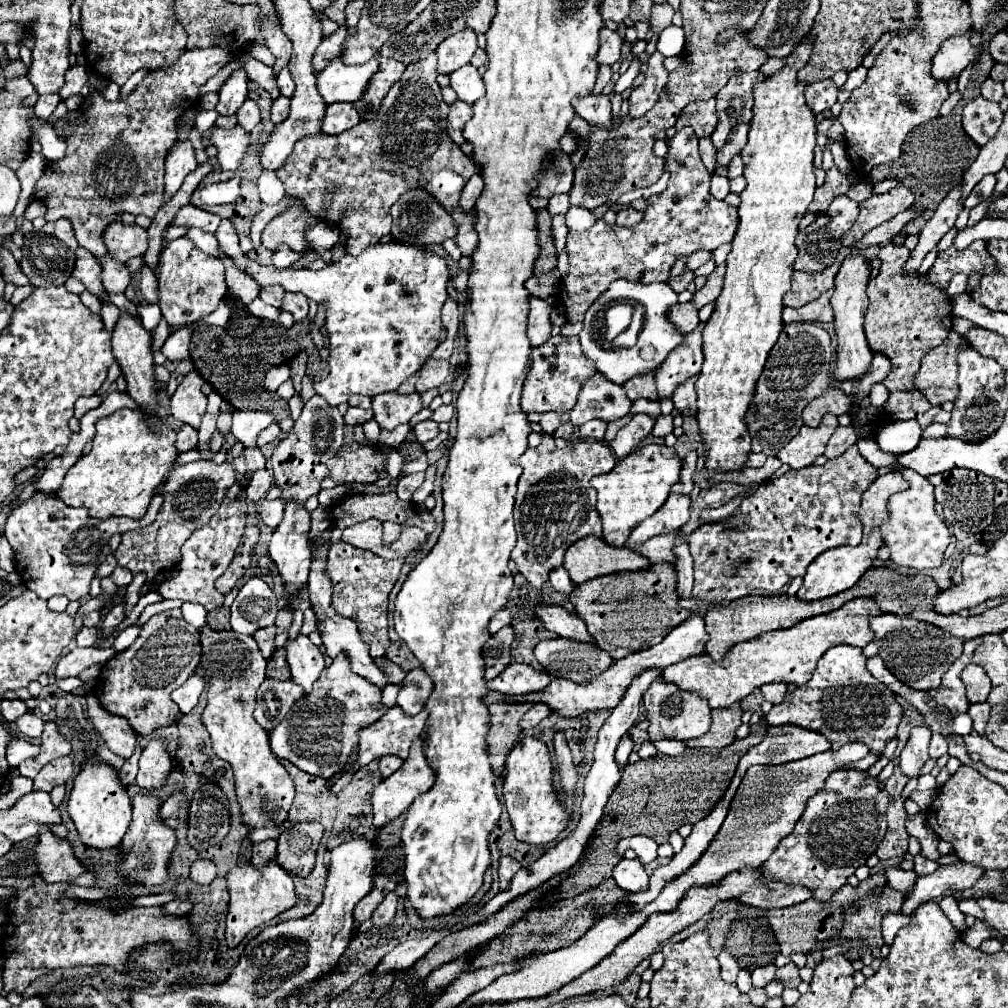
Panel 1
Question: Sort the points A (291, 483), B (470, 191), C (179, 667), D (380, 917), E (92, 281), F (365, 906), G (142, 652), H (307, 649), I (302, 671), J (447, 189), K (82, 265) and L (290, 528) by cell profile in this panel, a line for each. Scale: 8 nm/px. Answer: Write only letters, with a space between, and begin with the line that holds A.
A
B
C G
D
E K
F
H I
J
L

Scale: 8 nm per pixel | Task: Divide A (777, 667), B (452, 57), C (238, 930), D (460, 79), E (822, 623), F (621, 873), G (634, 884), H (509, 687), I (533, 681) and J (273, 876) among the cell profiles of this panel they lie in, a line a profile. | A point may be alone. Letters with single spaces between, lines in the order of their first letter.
A E
B
C J
D
F G
H I

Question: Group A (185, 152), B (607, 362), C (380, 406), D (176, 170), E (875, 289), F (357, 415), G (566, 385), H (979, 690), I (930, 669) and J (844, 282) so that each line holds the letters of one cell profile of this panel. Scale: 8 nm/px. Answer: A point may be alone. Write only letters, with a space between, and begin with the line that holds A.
A D
B
C
E
F
G
H
I
J

